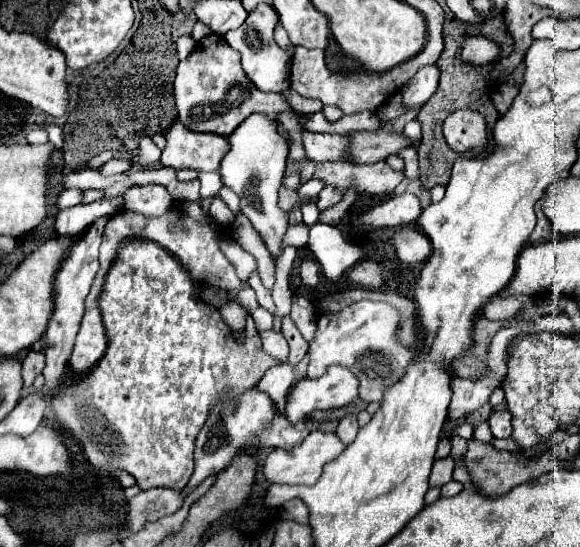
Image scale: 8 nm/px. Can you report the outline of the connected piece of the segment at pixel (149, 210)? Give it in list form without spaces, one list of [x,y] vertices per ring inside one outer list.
[[[149,184],[149,186],[135,186],[129,188],[123,196],[125,200],[125,208],[143,214],[147,218],[159,218],[171,212],[173,208],[173,198],[171,194],[157,184]]]

